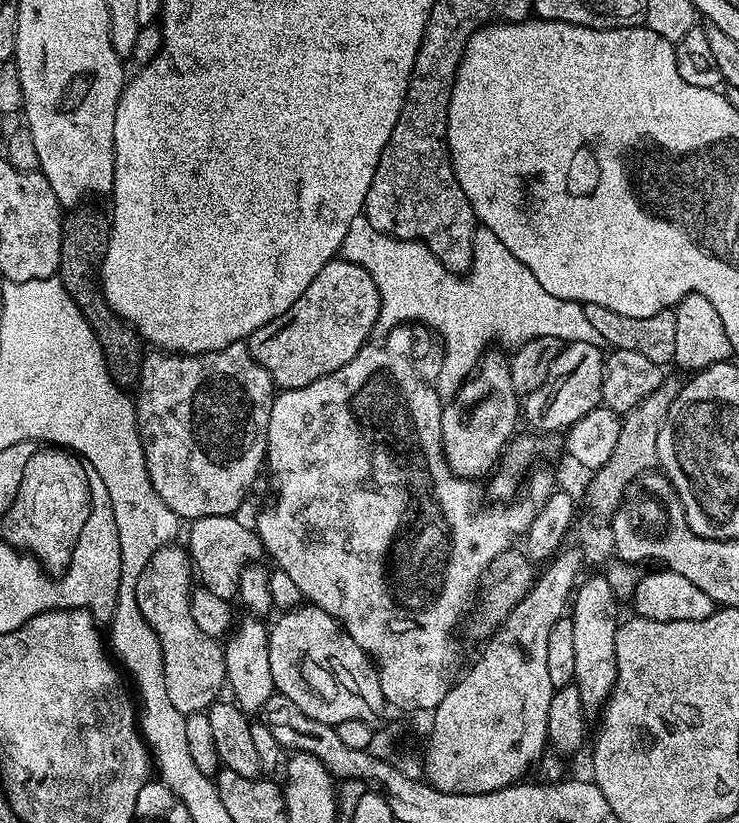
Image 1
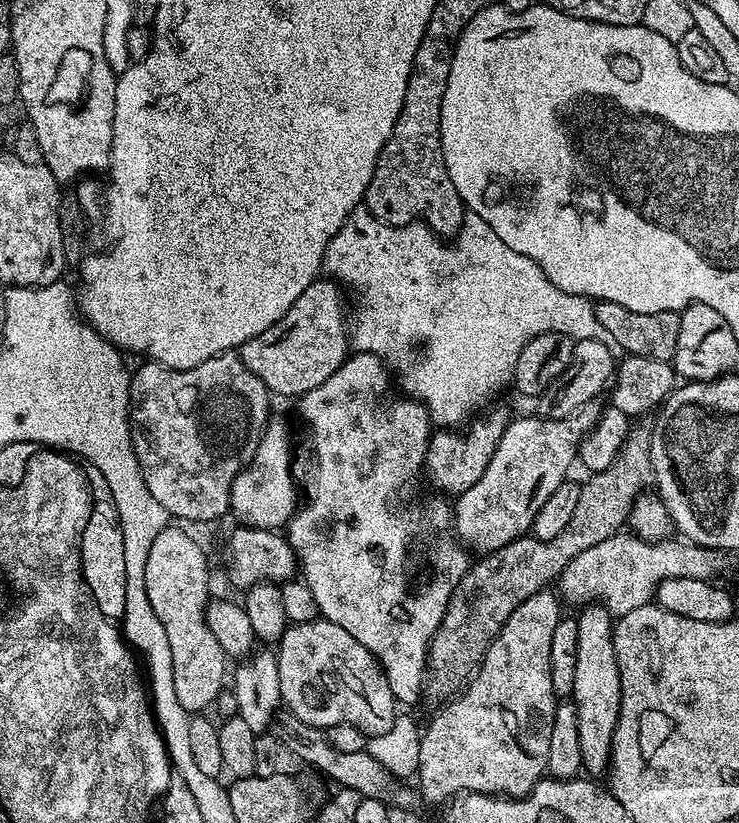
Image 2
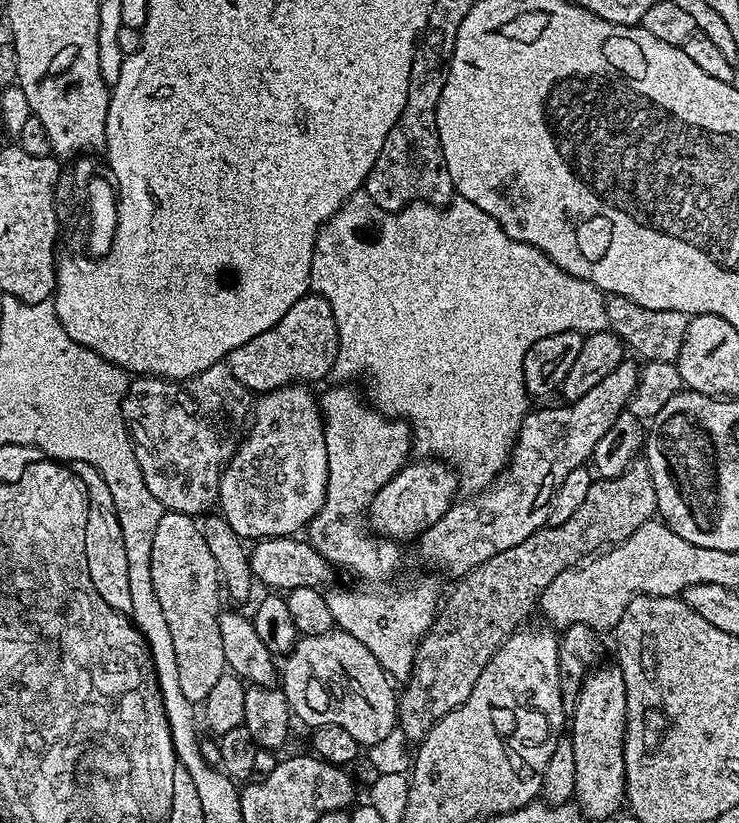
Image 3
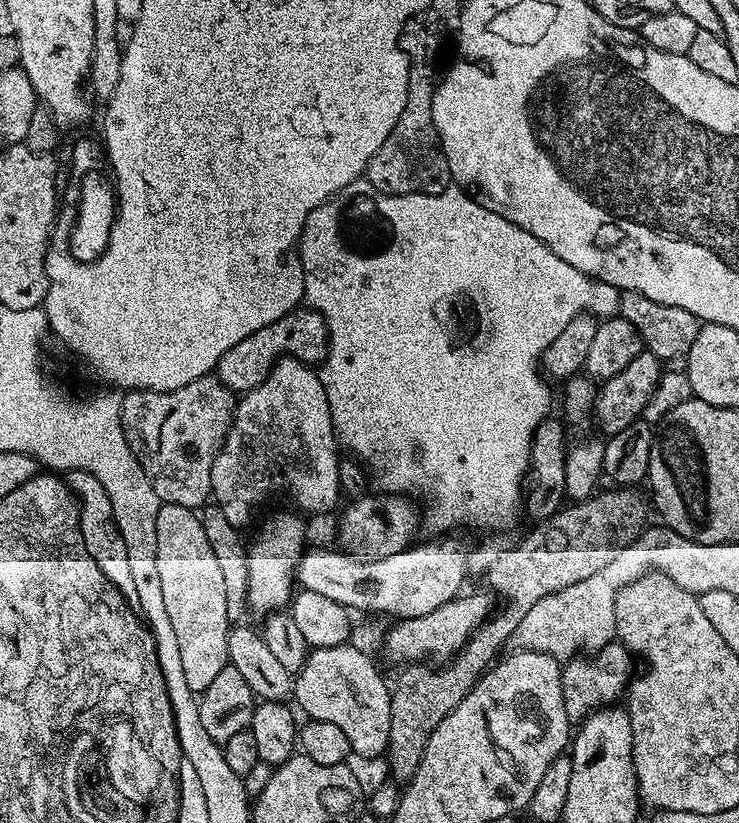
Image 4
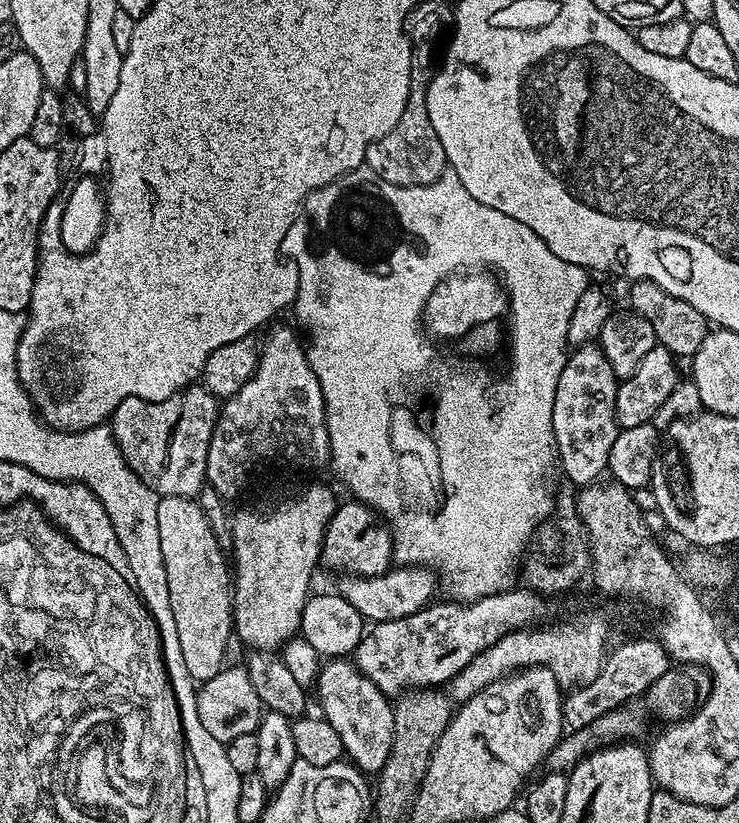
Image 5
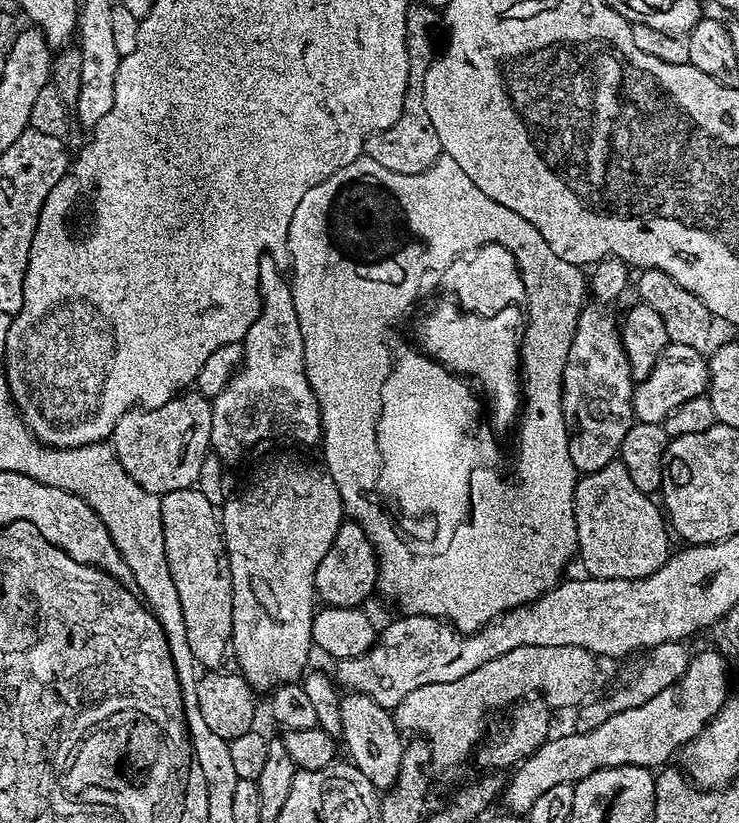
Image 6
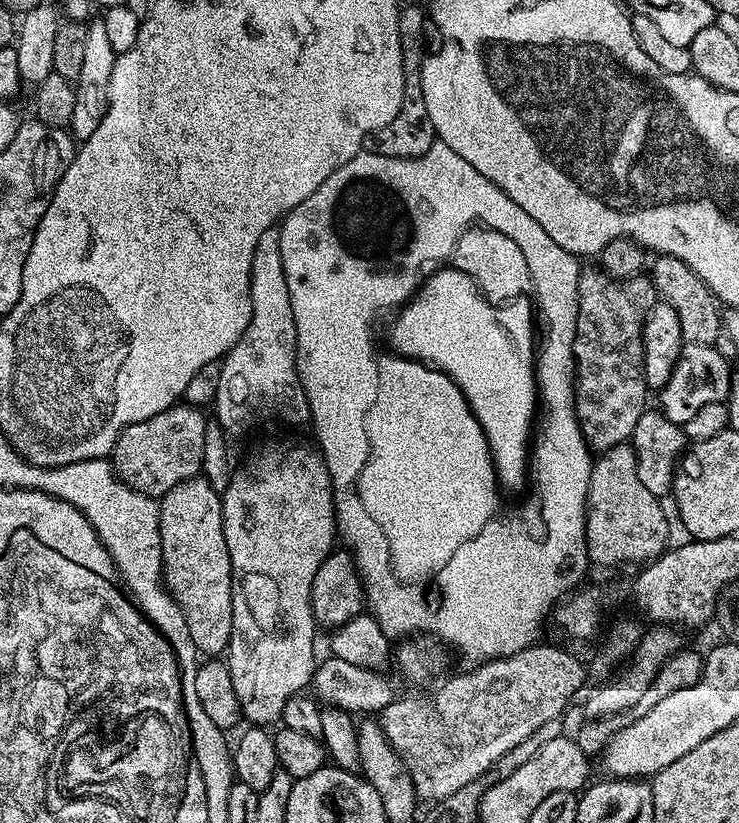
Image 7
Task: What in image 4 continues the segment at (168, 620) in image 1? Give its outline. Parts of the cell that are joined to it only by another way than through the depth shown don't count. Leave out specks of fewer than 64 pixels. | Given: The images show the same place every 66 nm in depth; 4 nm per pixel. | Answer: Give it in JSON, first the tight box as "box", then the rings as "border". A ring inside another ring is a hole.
{"box":[156,503,229,694],"border":[[[161,503],[158,510],[158,546],[156,561],[158,562],[158,582],[162,585],[162,599],[166,605],[166,614],[170,618],[170,626],[174,626],[174,638],[178,638],[178,655],[182,658],[182,675],[186,678],[186,686],[194,694],[201,694],[209,686],[228,663],[228,630],[229,623],[226,612],[225,580],[222,579],[221,568],[217,557],[203,529],[199,515],[193,509],[177,504]]]}

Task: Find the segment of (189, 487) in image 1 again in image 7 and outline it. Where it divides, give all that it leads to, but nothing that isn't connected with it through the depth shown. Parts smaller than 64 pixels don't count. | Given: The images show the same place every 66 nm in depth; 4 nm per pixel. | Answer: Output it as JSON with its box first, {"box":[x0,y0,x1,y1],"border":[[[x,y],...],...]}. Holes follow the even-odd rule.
{"box":[110,403,208,498],"border":[[[177,403],[142,422],[134,422],[122,430],[110,453],[116,475],[134,490],[153,498],[163,498],[174,486],[191,480],[201,471],[203,438],[208,420],[199,407]]]}

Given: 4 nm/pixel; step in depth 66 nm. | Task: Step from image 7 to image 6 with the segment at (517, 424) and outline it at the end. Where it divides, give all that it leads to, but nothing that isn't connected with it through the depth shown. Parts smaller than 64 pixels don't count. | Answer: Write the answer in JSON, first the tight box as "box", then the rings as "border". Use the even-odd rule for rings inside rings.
{"box":[420,298,522,433],"border":[[[444,298],[421,318],[420,344],[424,355],[438,361],[449,372],[480,383],[479,391],[488,395],[486,412],[497,433],[517,423],[522,412],[522,312],[519,307],[498,310],[493,316],[479,316]]]}

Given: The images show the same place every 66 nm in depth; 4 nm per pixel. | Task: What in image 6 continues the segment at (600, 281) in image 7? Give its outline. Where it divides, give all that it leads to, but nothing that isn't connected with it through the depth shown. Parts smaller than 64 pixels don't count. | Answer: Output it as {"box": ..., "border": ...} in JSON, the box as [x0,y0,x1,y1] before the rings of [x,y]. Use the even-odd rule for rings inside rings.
{"box":[562,306,634,473],"border":[[[585,306],[580,310],[580,317],[576,323],[574,342],[570,346],[568,365],[564,371],[564,385],[562,386],[562,414],[568,427],[568,441],[570,442],[570,460],[574,462],[577,473],[602,470],[611,460],[617,459],[622,442],[632,428],[632,389],[634,381],[630,362],[626,358],[626,350],[620,341],[620,329],[617,321],[607,316],[605,309],[600,306]]]}

